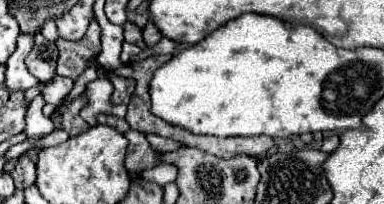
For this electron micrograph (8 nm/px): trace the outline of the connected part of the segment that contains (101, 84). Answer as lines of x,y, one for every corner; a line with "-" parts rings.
97,78
87,84
87,96
89,104
81,110
81,118
89,122
89,126
97,126
97,116
99,114
111,114
117,118
123,118
127,112
127,106
111,104
111,94
113,94
113,84
107,78

